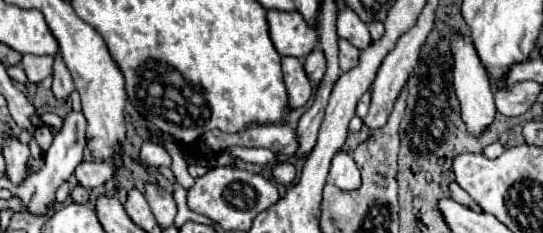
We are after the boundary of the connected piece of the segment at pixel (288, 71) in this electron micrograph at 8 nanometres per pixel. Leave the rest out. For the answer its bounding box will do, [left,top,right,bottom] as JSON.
[281,57,313,109]

